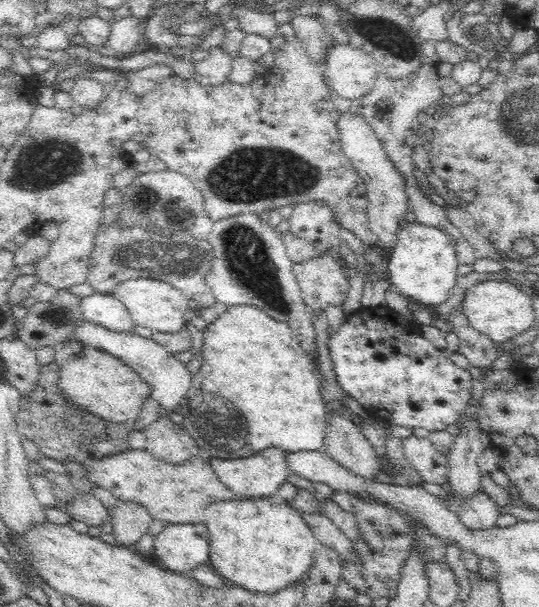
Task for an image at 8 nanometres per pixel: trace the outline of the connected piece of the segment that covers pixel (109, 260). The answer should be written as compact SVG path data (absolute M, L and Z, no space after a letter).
M114 220L107 227L99 227L89 262L87 282L98 293L114 294L115 286L125 280L148 277L180 289L193 306L213 307L216 302L204 283L204 276L212 264L212 245L207 240L189 238L187 232L162 232L159 235L138 225L124 231Z

